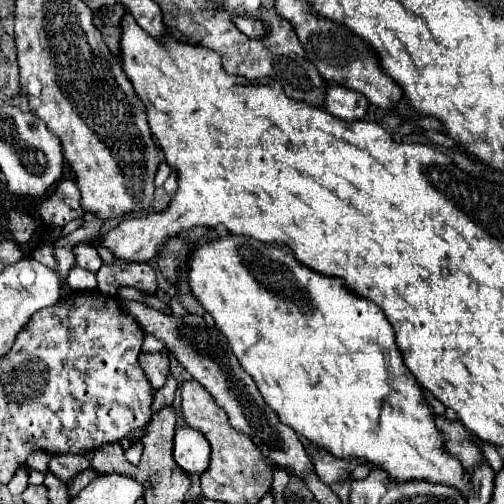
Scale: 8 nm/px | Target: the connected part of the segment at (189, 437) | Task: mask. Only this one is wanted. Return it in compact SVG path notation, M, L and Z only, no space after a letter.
M177 427L173 459L185 473L203 473L209 467L209 443L189 427Z

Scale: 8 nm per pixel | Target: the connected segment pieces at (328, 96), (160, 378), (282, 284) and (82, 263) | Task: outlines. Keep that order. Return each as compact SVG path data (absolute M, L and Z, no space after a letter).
M329 85L325 91L325 109L345 121L363 119L367 113L367 105L369 101L361 97L361 93L353 93L343 85Z
M169 351L139 355L139 363L151 383L165 383L169 375Z
M225 235L221 239L215 239L215 241L209 241L203 245L195 245L195 249L189 257L189 265L187 265L187 283L189 283L193 297L215 319L215 325L225 335L227 343L233 349L233 355L237 355L243 369L255 379L265 403L269 403L269 407L279 415L279 419L285 425L293 427L299 435L307 437L317 447L325 447L325 451L329 451L337 457L357 457L361 461L367 461L367 463L373 463L373 465L385 469L389 473L389 477L393 477L395 481L425 479L425 481L433 481L433 483L453 485L453 487L459 487L463 493L467 493L469 477L465 477L461 463L455 457L449 457L445 453L445 449L443 449L445 439L433 423L433 411L429 409L413 373L403 363L403 357L395 345L395 337L393 337L393 329L391 329L389 321L385 319L385 315L373 301L363 299L357 293L353 293L349 287L343 285L343 281L339 277L321 275L321 273L301 265L301 261L291 257L289 249L285 249L283 245L277 245L277 243L269 245L269 243L257 241L253 237L245 237L245 235Z
M81 241L73 247L75 253L75 263L87 271L97 271L101 267L101 257L97 255L97 249L89 241Z

